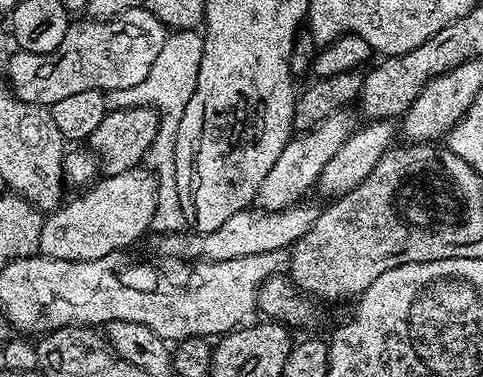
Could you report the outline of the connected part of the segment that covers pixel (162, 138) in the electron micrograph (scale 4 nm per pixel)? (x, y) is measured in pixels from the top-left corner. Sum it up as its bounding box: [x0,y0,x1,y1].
[107,44,205,178]

